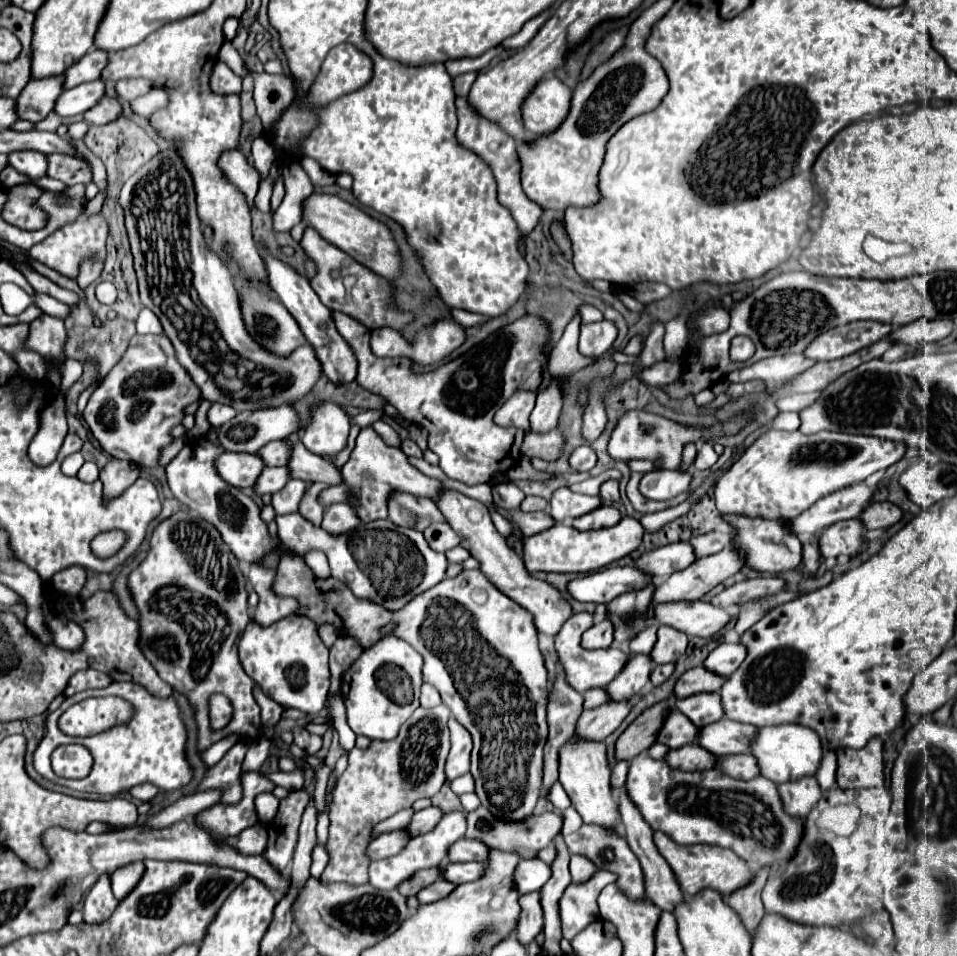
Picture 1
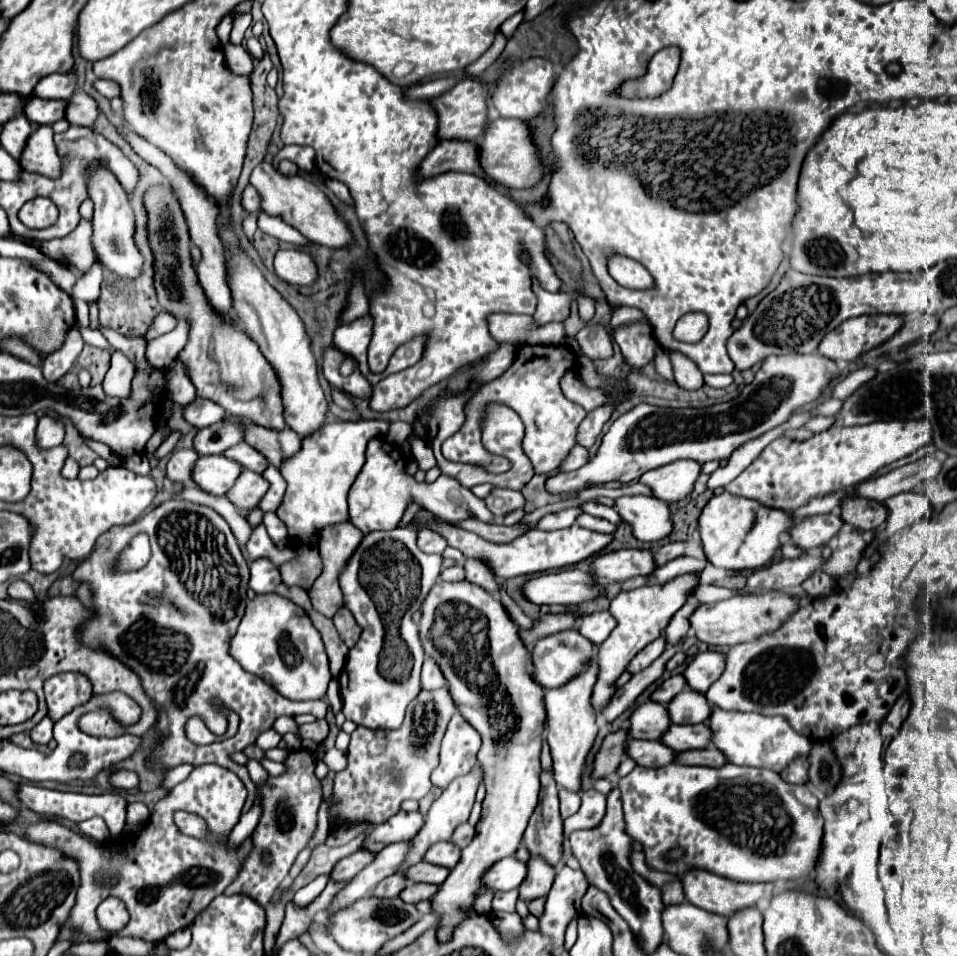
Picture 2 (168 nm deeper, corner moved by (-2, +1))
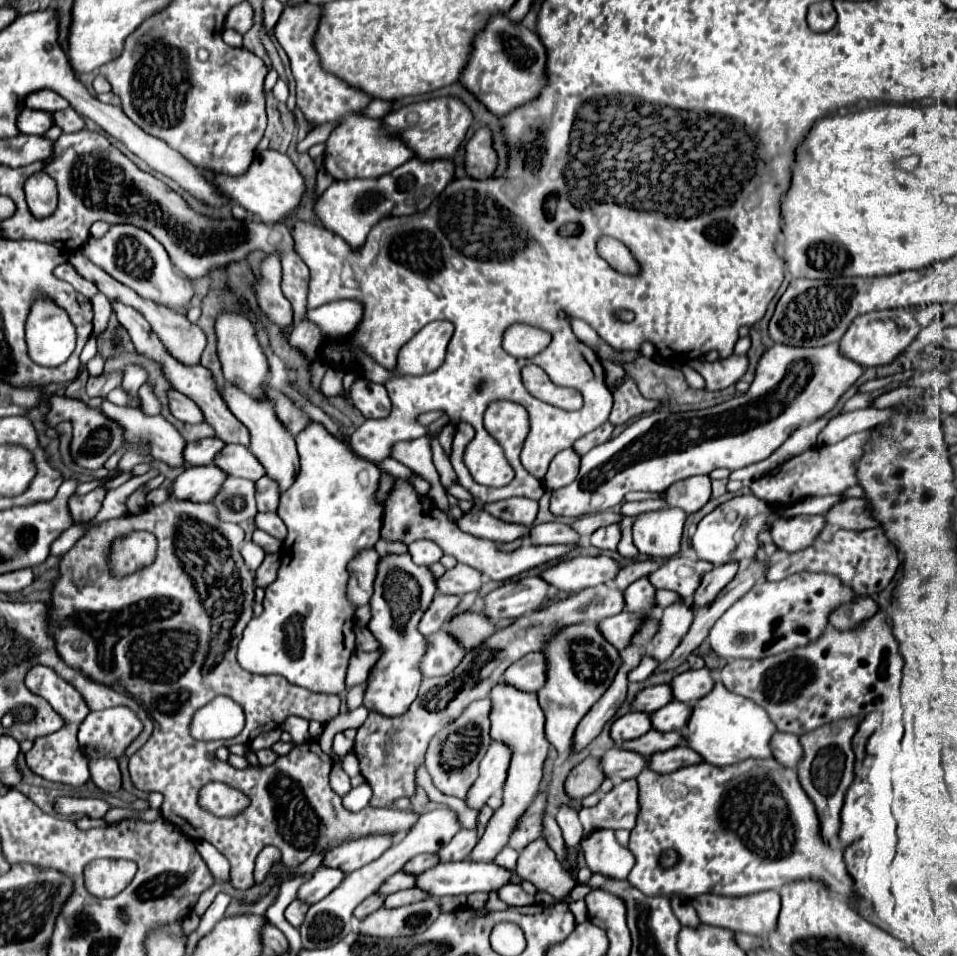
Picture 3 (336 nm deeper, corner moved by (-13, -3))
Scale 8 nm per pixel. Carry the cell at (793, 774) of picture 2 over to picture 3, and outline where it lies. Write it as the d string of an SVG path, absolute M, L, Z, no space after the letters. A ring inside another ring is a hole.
M778 732L778 738L774 738L774 758L790 770L798 768L798 762L802 760L804 750L800 746L800 740L794 734Z

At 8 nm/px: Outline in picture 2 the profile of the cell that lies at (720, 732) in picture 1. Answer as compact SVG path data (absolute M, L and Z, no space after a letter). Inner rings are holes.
M671 724L667 728L667 734L663 734L663 738L659 740L675 752L683 752L683 750L711 746L711 732L705 724L693 724L693 726Z

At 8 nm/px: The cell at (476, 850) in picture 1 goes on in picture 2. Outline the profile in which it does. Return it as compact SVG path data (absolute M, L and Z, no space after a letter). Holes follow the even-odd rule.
M435 842L435 846L431 846L427 850L423 860L431 862L435 866L453 868L459 862L459 854L461 854L461 850L455 844L451 844L451 842Z

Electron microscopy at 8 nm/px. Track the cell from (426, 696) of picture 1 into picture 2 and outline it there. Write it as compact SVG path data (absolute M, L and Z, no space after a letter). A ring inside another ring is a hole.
M425 656L425 662L423 662L423 670L421 670L421 686L425 690L437 690L439 686L445 684L445 678L443 678L443 672L439 670L437 662L429 656Z

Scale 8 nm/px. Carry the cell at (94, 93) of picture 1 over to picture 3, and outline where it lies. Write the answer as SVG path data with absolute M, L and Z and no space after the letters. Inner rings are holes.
M22 110L18 116L18 128L22 134L46 134L54 126L54 118L50 112L44 110Z

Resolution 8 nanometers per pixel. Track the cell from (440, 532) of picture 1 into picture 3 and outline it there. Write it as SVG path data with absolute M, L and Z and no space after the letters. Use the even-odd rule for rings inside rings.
M418 540L418 542L412 542L408 546L414 562L422 564L422 566L430 566L434 562L440 562L440 558L444 556L442 548L436 544L436 542L430 542L430 540Z

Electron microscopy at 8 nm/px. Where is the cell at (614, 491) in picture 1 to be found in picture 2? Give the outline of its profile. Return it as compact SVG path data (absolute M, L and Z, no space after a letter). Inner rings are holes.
M621 496L615 500L615 510L641 542L659 542L673 530L669 504L653 496Z

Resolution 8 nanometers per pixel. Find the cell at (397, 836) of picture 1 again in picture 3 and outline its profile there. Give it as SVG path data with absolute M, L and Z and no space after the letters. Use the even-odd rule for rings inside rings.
M318 868L318 872L314 874L314 878L310 882L306 882L304 886L300 886L298 890L298 898L306 900L308 904L320 902L322 898L326 898L330 894L330 890L334 890L336 886L340 886L340 882L346 878L348 874L342 872L340 868Z

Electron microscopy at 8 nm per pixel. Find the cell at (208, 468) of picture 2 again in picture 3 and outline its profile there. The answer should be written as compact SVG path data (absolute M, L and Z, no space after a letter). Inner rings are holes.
M206 464L196 468L192 466L184 470L172 484L172 498L192 500L192 502L212 502L214 496L220 492L226 476L228 474L220 470L216 464Z

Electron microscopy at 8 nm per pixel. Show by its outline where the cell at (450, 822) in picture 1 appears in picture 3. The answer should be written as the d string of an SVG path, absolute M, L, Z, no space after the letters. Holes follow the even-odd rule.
M492 742L490 750L486 752L484 760L480 762L480 776L470 786L468 796L464 800L468 808L480 810L494 792L502 790L504 780L506 780L508 762L510 762L510 750L506 750L506 746L502 746L498 742Z

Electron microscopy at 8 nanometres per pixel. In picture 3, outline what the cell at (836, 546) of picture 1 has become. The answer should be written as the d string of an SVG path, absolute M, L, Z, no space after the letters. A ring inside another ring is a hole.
M796 516L796 518L780 518L770 526L770 534L774 544L784 552L798 552L810 546L818 534L824 530L824 516Z

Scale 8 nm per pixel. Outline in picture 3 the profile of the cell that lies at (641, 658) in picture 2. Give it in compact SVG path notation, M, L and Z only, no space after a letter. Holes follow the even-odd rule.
M680 602L664 608L664 614L660 618L660 630L652 640L652 652L650 656L656 662L664 662L672 656L678 642L686 636L690 624L694 618L694 610L690 602Z

